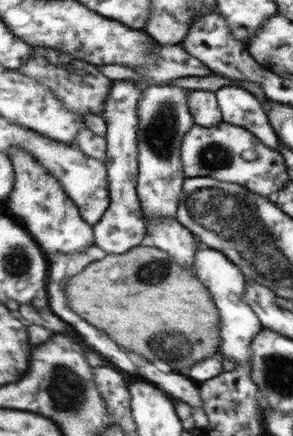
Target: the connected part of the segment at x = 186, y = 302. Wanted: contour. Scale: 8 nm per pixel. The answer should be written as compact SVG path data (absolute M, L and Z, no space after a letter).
M138 246L122 254L104 256L96 264L84 268L84 272L72 276L72 280L68 280L68 304L72 304L72 312L84 316L88 324L96 324L96 328L108 334L108 338L120 348L142 354L148 360L160 360L162 356L162 362L166 362L174 373L183 374L187 370L182 368L189 369L192 364L209 356L216 357L216 352L219 352L219 312L211 293L190 266L186 268L176 264L167 252L154 246Z

